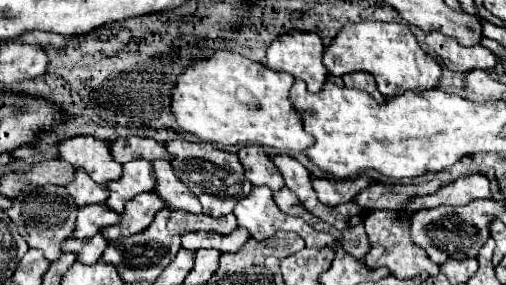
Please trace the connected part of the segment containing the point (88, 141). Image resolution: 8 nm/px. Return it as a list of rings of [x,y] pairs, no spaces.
[[[73,136],[59,142],[59,158],[73,168],[83,168],[95,182],[121,178],[121,164],[109,154],[109,144],[93,136]]]

